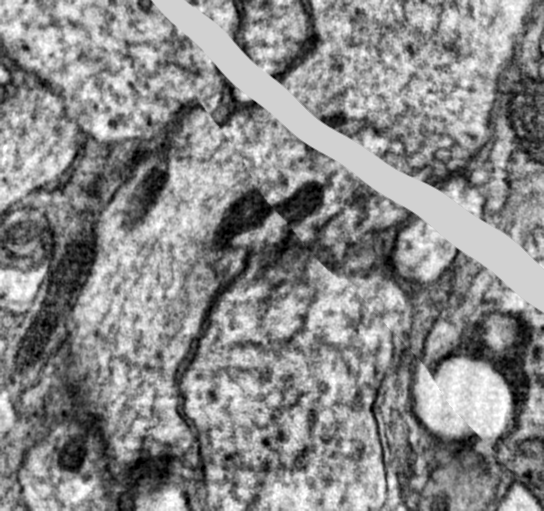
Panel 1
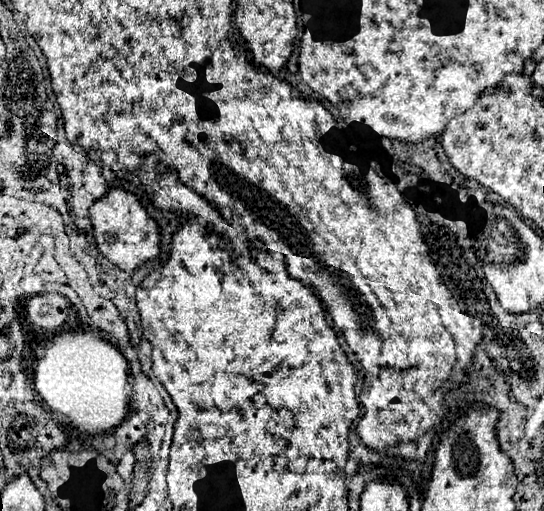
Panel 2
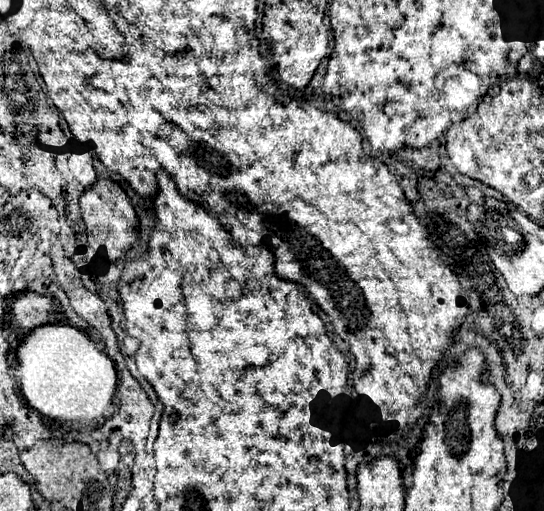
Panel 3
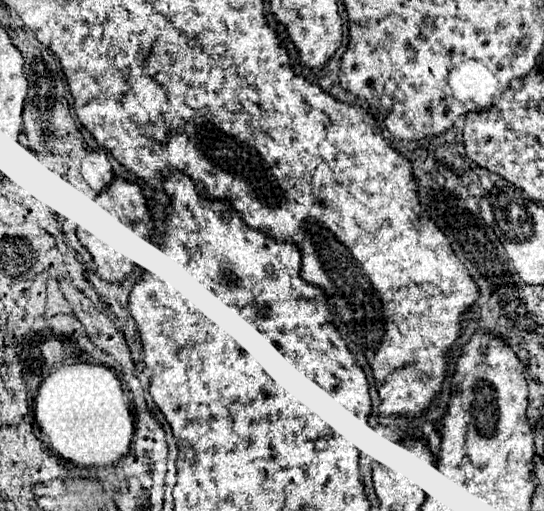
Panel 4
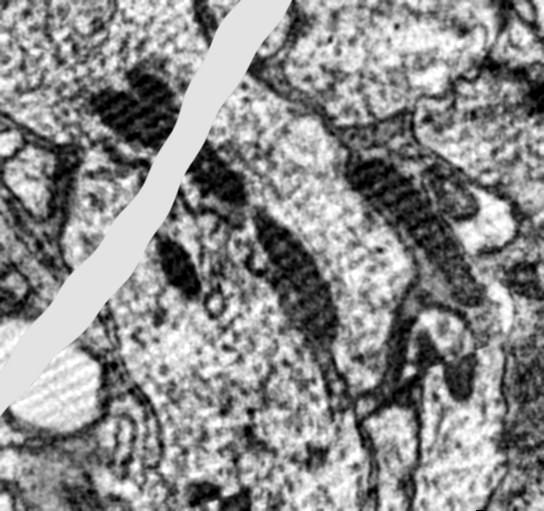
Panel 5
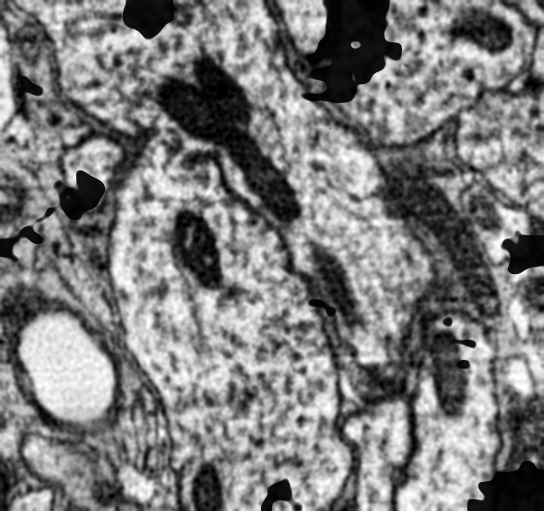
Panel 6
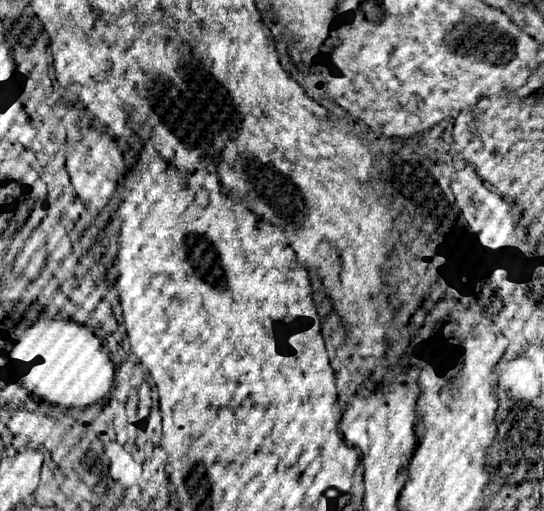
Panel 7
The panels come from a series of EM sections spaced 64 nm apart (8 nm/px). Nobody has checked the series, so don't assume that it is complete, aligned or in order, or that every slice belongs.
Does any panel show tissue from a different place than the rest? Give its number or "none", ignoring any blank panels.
none

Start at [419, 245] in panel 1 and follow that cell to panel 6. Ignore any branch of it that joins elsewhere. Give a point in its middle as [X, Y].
[90, 165]

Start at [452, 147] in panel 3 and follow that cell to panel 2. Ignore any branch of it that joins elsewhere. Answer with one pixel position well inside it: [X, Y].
[506, 140]

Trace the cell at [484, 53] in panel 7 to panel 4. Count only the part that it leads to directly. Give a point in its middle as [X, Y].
[421, 47]

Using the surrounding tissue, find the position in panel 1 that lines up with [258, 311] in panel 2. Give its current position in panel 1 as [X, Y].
[278, 304]

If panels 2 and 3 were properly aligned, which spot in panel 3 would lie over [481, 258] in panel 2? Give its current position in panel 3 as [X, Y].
[493, 255]

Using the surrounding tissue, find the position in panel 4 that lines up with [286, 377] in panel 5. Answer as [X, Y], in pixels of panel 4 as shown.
[325, 381]

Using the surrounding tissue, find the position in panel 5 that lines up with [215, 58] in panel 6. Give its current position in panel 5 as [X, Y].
[133, 55]

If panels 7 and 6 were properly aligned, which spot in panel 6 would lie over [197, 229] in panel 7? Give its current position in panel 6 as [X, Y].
[193, 208]

